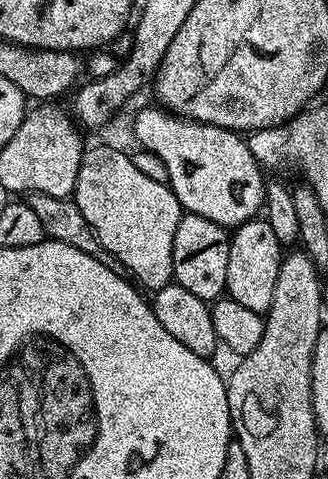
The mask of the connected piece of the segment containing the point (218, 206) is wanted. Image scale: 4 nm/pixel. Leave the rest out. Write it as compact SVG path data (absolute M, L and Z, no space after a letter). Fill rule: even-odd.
M163 108L144 109L136 117L132 129L136 132L136 141L144 149L149 149L154 156L160 157L164 169L168 172L167 184L172 194L180 201L181 210L202 215L202 219L210 219L225 227L241 225L243 221L251 221L261 212L264 202L266 177L263 177L262 166L250 151L247 140L241 134L230 129L214 127L201 121L186 121Z

